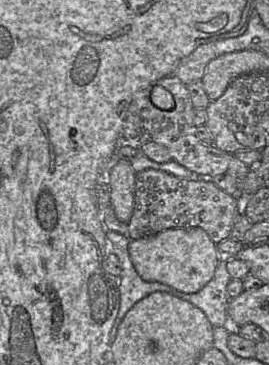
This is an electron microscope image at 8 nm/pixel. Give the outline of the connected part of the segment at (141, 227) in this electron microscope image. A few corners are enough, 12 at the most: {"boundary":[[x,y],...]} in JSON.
{"boundary":[[136,173],[128,238],[231,237],[243,200],[213,181]]}

